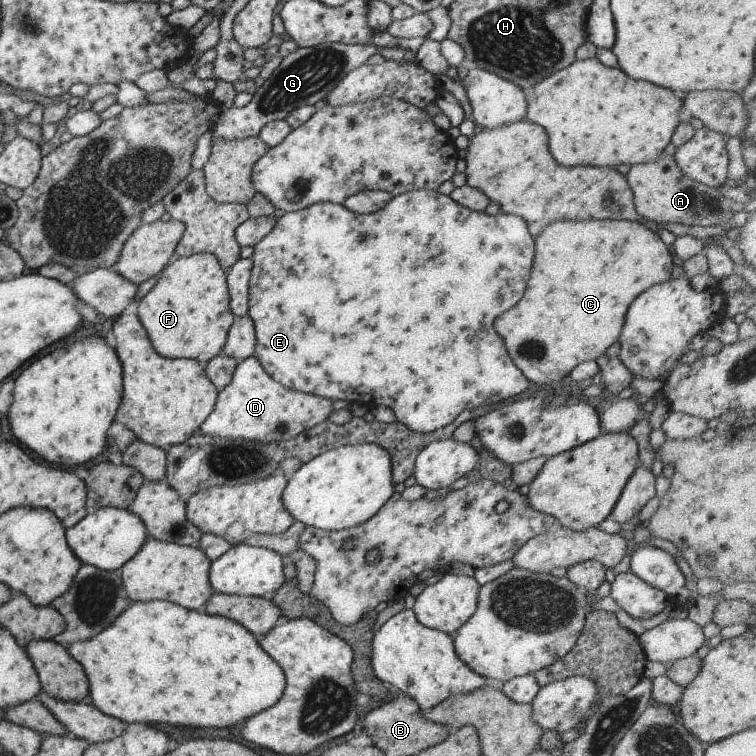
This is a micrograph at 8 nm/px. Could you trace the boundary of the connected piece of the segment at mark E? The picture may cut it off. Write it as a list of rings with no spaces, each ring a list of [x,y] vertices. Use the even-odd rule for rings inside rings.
[[[427,189],[395,195],[379,212],[355,214],[339,203],[318,202],[283,214],[276,220],[271,232],[252,246],[247,315],[253,320],[257,332],[255,356],[265,372],[269,372],[273,380],[291,390],[332,400],[345,399],[349,403],[361,402],[361,405],[368,408],[383,404],[394,412],[397,423],[404,424],[416,433],[436,431],[454,421],[461,411],[497,404],[525,392],[529,388],[529,381],[513,366],[503,348],[503,340],[499,340],[497,332],[493,330],[493,320],[511,308],[517,300],[521,300],[525,282],[529,278],[533,238],[529,236],[525,222],[519,216],[507,216],[499,212],[491,216],[483,212],[471,212],[457,204],[449,195]]]

